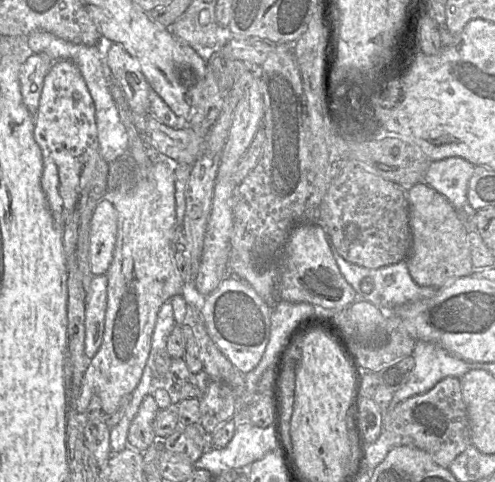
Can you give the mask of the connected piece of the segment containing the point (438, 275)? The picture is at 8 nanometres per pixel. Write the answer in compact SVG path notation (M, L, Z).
M427 183L408 190L412 246L406 261L412 279L420 286L445 287L474 271L468 231L453 205Z

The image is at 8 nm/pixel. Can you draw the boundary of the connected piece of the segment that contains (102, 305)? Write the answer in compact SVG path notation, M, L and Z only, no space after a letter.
M106 274L95 275L86 295L85 308L85 354L92 359L99 350L105 329L108 278Z

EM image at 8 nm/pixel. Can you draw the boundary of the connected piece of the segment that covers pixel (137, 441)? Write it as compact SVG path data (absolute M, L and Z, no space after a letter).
M148 394L129 427L127 447L143 453L155 443L154 421L159 410L153 394Z

